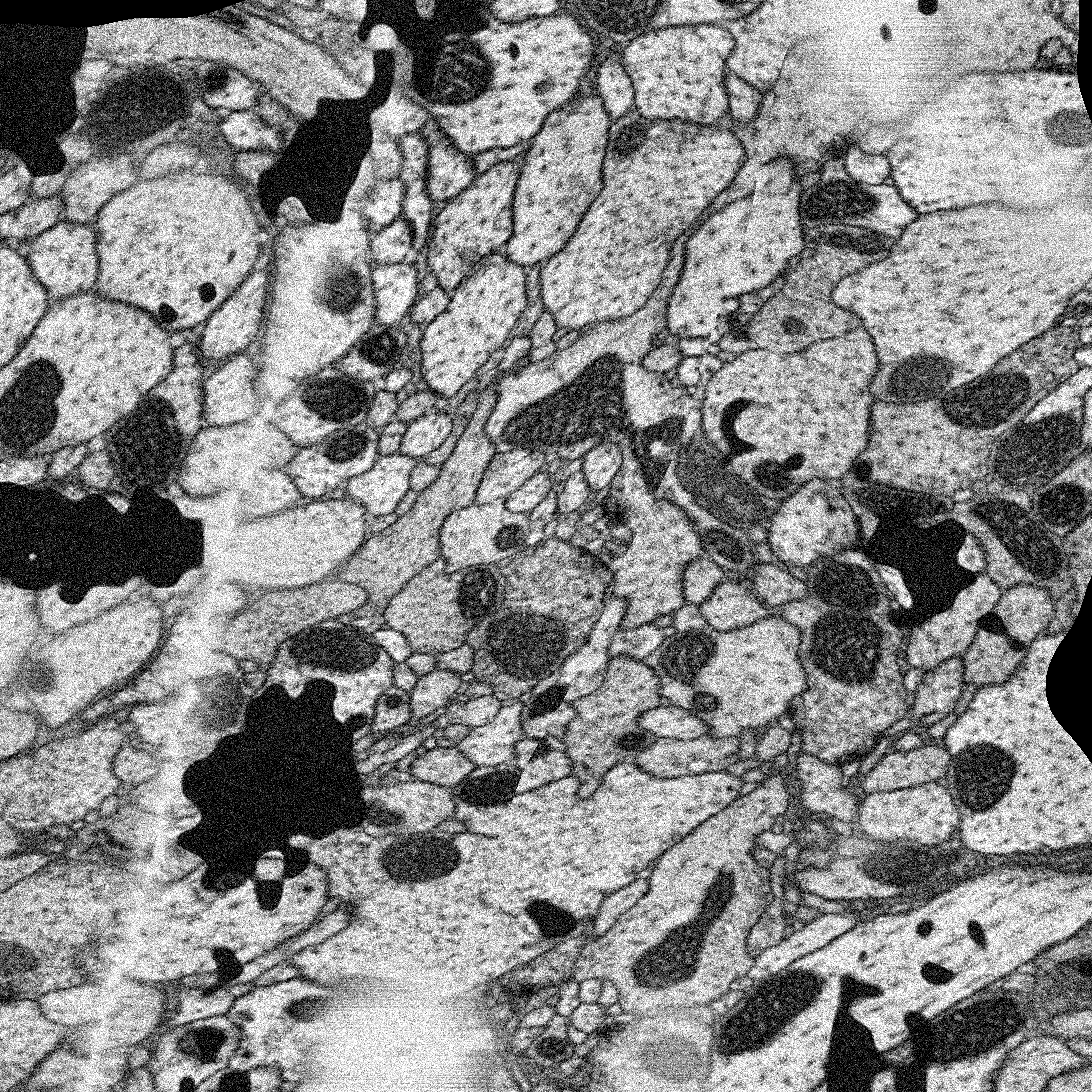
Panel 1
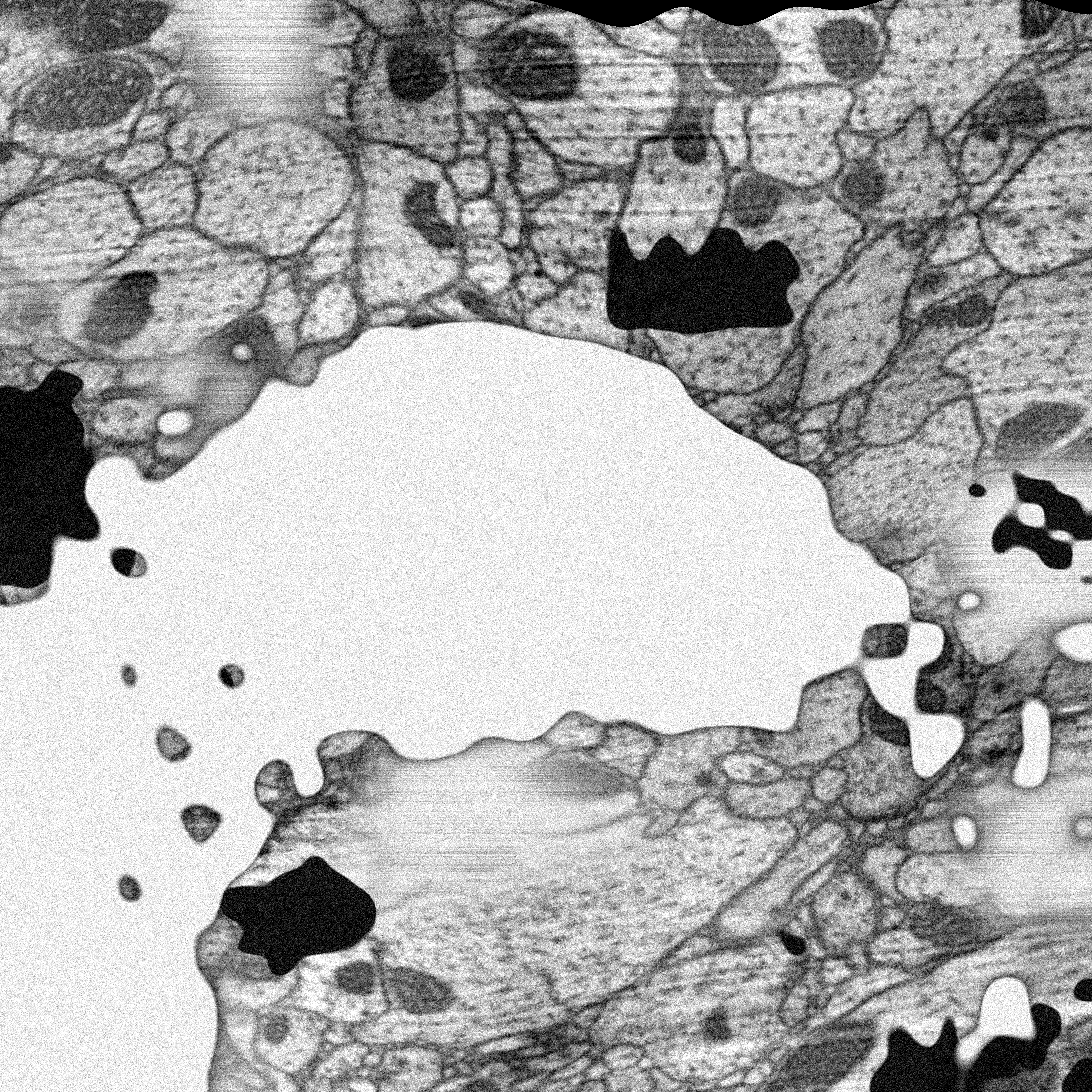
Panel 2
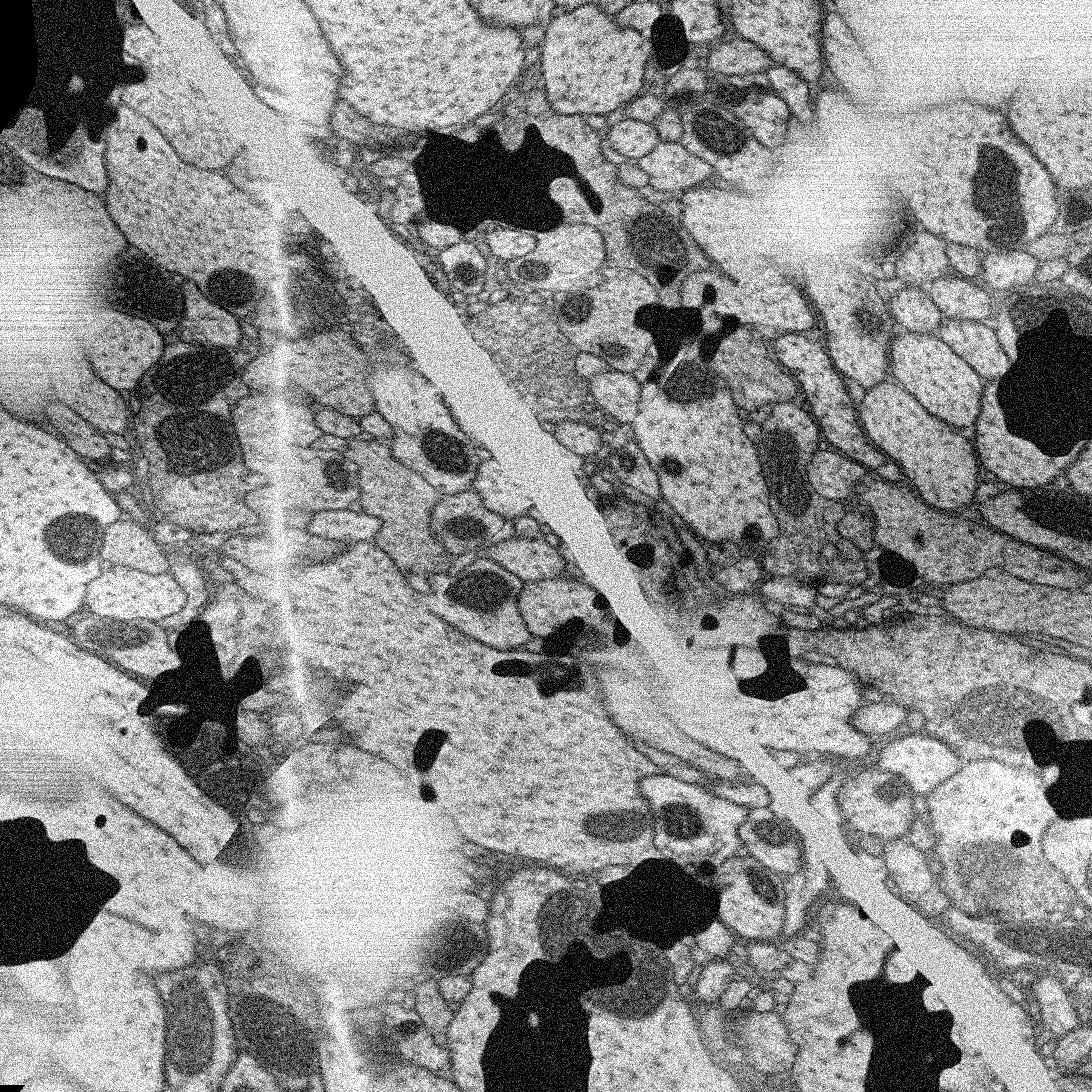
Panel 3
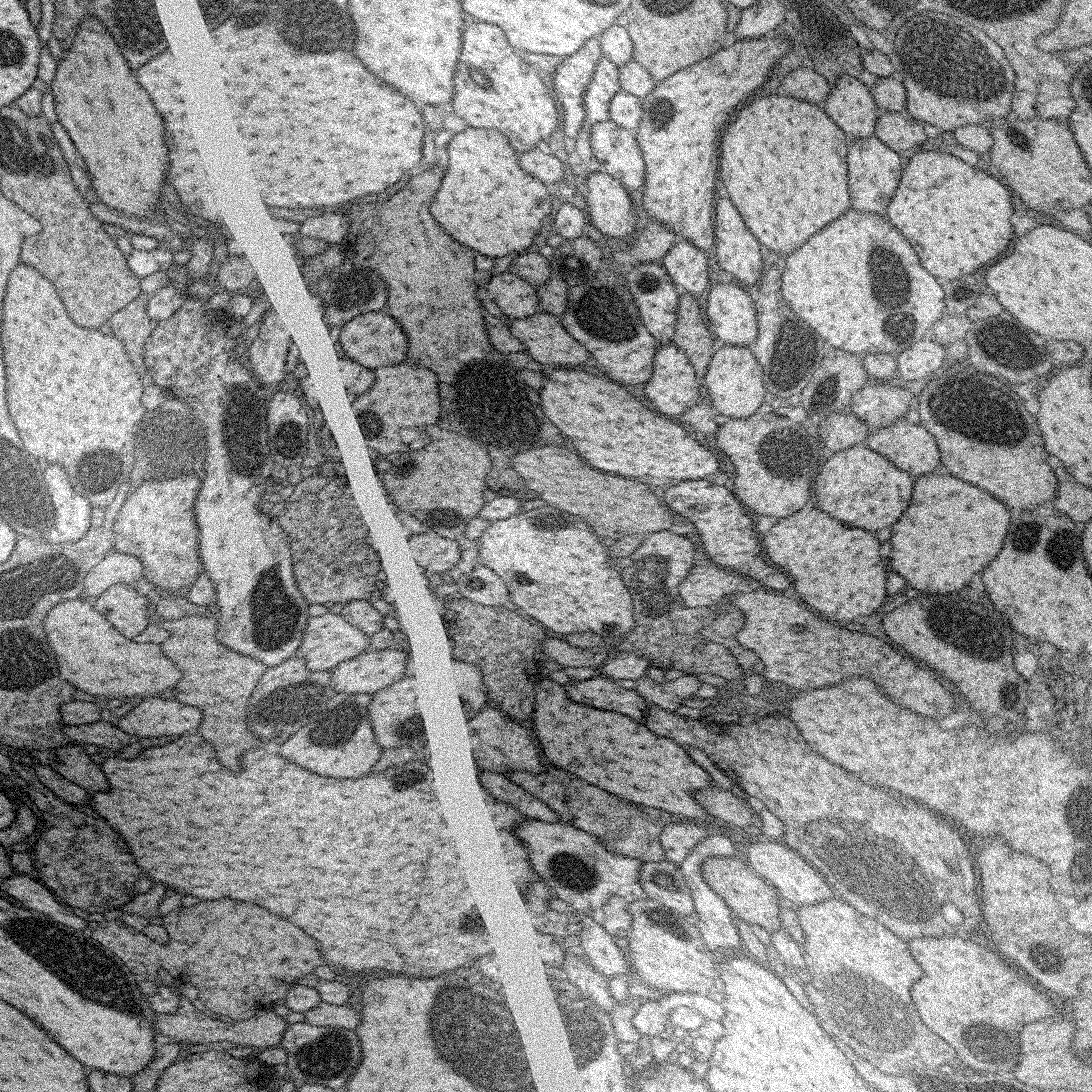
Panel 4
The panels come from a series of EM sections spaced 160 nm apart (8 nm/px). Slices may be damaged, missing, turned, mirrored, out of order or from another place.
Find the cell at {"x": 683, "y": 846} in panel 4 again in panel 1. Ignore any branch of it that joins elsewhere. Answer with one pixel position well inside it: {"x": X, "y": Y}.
{"x": 199, "y": 1003}

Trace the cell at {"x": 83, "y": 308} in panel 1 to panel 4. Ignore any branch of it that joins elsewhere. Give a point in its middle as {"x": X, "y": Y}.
{"x": 856, "y": 279}

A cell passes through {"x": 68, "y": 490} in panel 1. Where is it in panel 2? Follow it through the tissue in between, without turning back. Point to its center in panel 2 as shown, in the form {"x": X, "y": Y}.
{"x": 136, "y": 418}

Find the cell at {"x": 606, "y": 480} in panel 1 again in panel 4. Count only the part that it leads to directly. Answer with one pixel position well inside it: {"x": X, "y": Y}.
{"x": 270, "y": 350}

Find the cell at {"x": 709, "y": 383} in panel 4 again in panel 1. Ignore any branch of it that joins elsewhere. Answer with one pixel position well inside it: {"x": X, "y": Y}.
{"x": 220, "y": 456}

